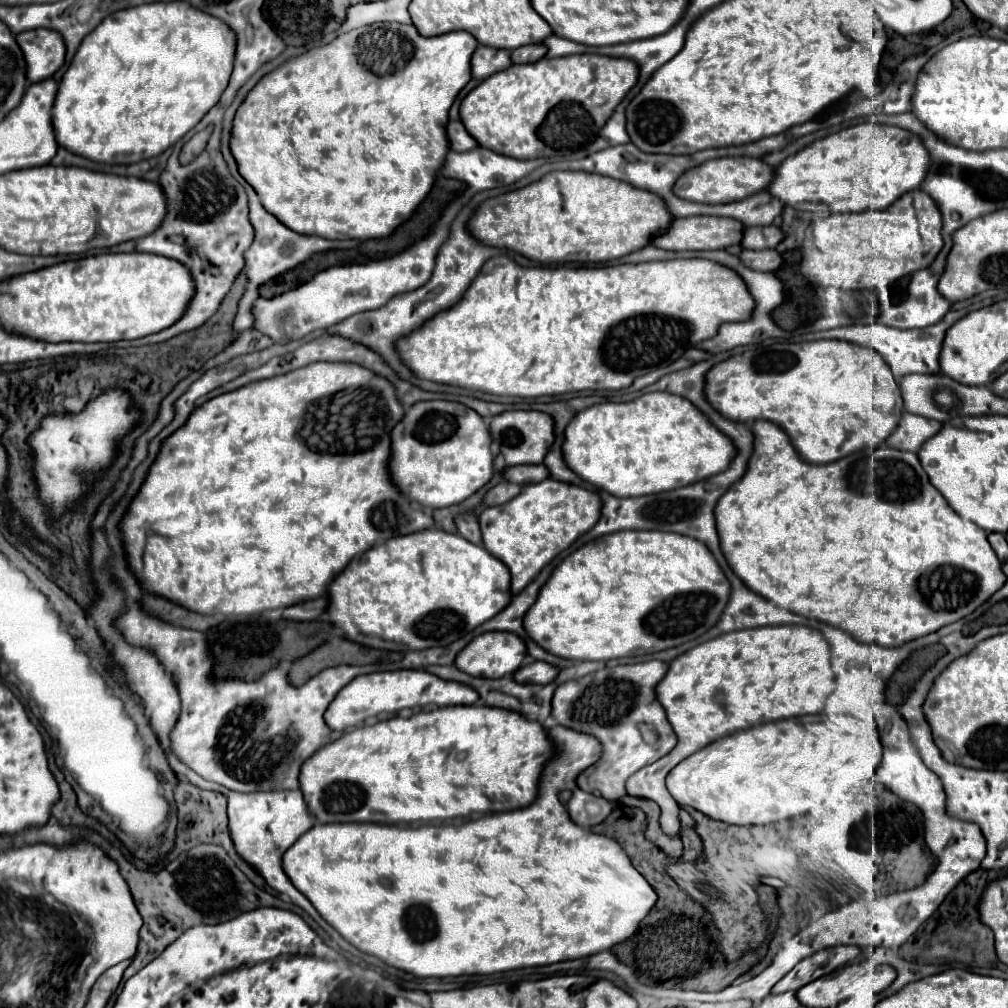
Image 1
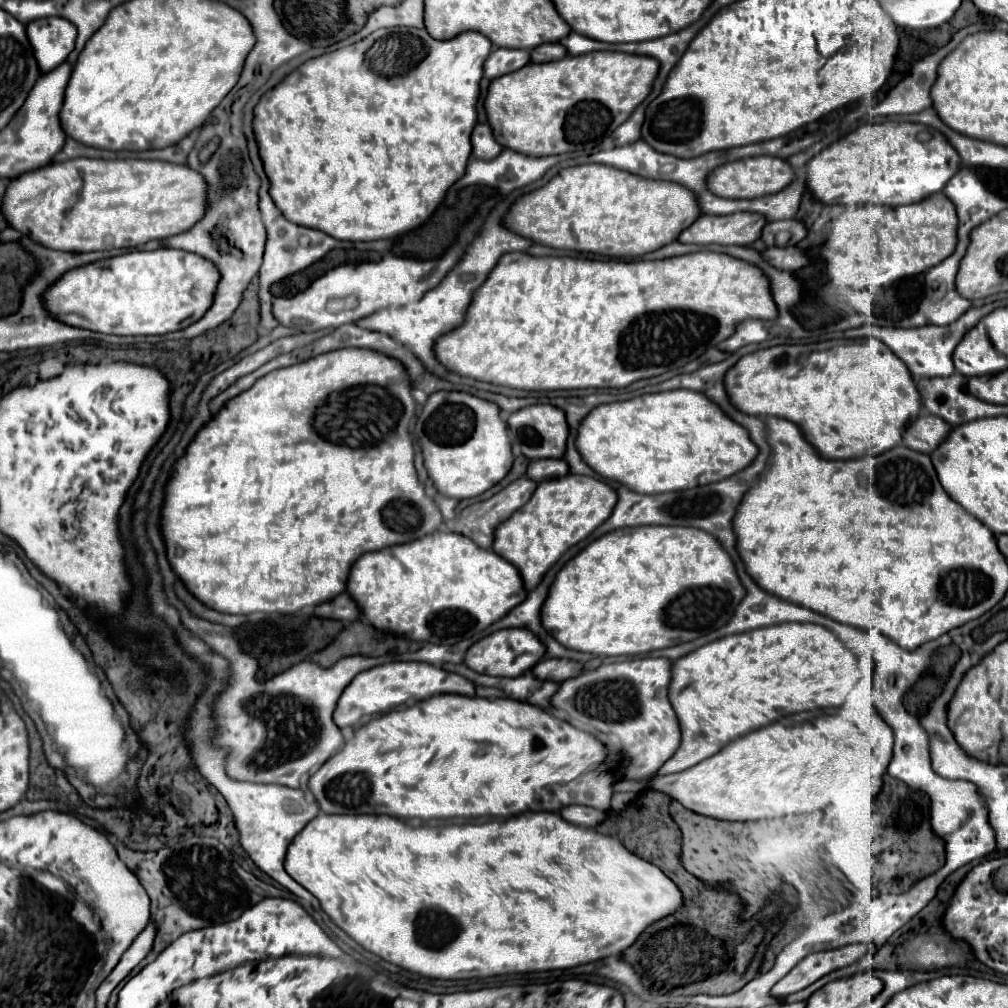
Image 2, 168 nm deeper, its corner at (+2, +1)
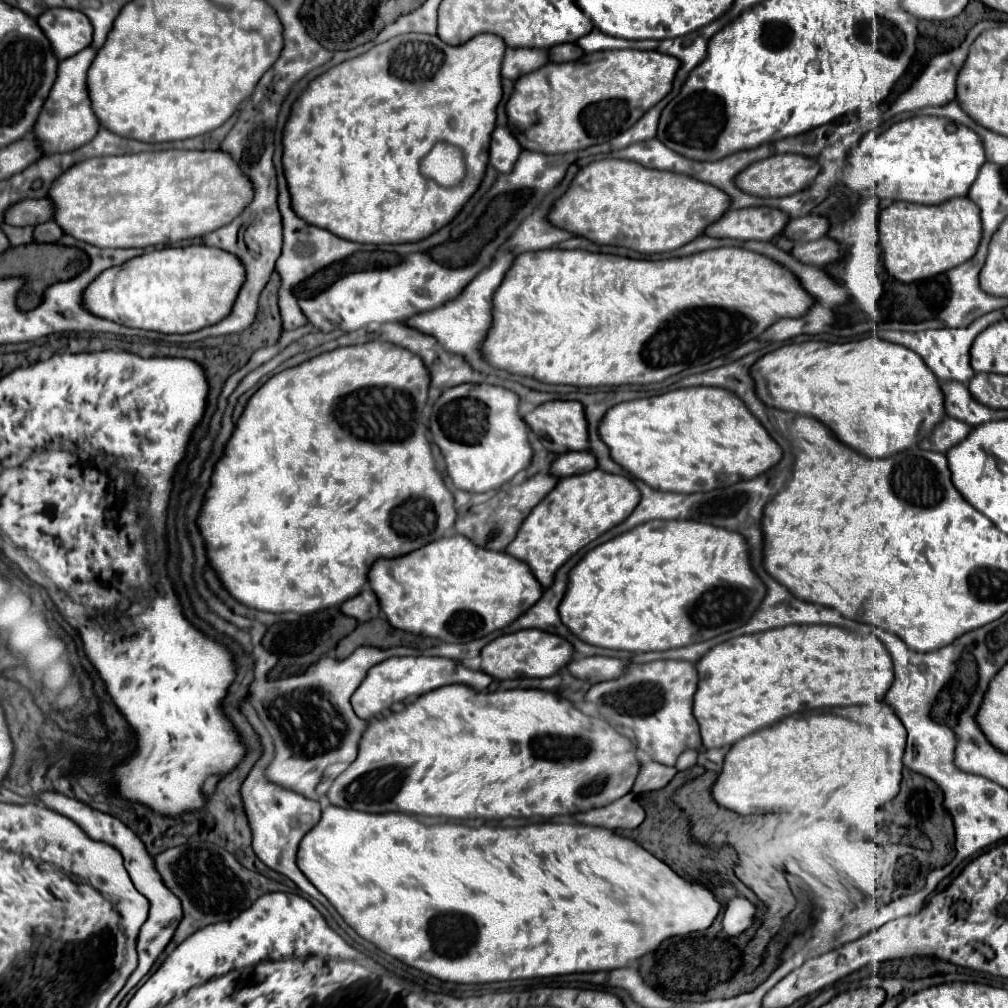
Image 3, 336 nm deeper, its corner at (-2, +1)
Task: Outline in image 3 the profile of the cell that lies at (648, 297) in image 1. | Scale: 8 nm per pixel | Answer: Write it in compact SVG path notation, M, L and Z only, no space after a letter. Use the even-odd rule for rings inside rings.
M716 248L682 256L670 260L632 260L614 254L596 254L586 250L540 250L540 252L526 252L514 258L510 270L506 272L502 284L498 286L494 300L492 300L492 326L480 346L480 354L486 364L498 370L506 370L510 374L528 376L546 384L570 384L570 386L620 386L620 384L652 384L662 382L668 376L674 376L686 370L692 364L706 364L718 356L732 352L734 348L742 346L748 340L758 338L768 326L772 326L780 318L800 318L812 306L812 298L802 290L800 282L790 274L784 266L776 264L774 260L744 250L744 248Z

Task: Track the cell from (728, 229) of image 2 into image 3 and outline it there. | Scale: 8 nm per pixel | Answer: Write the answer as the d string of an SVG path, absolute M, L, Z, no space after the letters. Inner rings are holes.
M742 208L728 210L722 218L710 224L704 234L712 238L732 238L732 240L762 240L768 242L782 232L788 216L776 208Z

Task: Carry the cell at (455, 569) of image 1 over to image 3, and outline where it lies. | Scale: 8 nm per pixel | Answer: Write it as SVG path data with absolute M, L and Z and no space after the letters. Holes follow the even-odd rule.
M460 534L438 538L394 560L376 560L368 582L394 628L444 642L470 642L500 630L542 596L528 564L506 552L478 548Z

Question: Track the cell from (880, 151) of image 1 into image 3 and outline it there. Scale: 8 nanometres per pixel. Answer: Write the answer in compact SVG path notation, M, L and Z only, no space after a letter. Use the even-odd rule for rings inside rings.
M914 116L892 124L882 134L868 132L866 136L862 136L860 142L848 154L846 166L840 176L840 184L860 196L870 194L876 198L902 200L902 202L914 202L914 204L940 204L956 196L966 196L984 162L986 162L986 156L984 156L982 142L978 134L972 132L970 128L956 124L948 118Z

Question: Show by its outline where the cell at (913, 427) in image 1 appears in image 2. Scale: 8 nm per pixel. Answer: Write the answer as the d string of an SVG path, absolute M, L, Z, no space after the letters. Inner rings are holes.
M922 414L914 424L908 426L904 434L904 444L918 452L932 454L950 434L952 426L934 414Z

